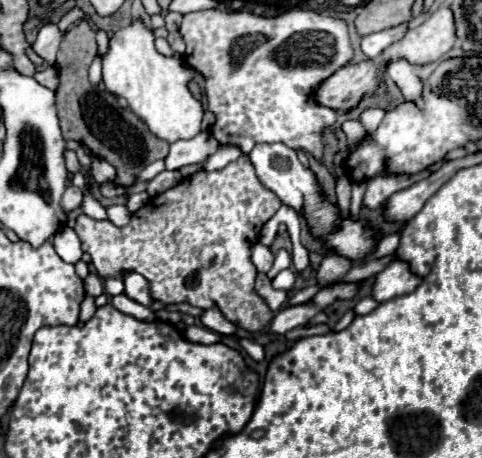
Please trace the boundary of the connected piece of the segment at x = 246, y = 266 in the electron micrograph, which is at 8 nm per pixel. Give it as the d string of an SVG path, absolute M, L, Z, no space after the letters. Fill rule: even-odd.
M239 156L235 162L227 164L219 174L217 172L197 172L199 176L195 182L179 184L179 204L165 204L159 208L151 208L151 214L147 218L139 218L137 214L131 216L131 222L123 228L117 228L109 220L93 220L85 214L77 218L75 232L81 238L83 252L87 252L93 258L93 266L97 268L97 274L101 278L123 278L127 272L139 272L151 288L151 298L159 300L163 304L177 304L177 302L189 302L197 308L211 308L219 306L221 312L227 316L227 320L239 324L241 328L249 332L257 332L265 328L273 312L269 306L253 292L257 270L251 262L251 246L259 240L259 232L263 224L279 210L281 200L267 190L249 160L249 156ZM203 176L209 180L209 188L199 188L203 184Z

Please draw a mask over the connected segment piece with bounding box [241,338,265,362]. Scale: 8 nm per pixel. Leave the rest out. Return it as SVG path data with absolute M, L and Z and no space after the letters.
M241 340L241 346L245 348L245 352L255 360L255 362L261 362L263 358L265 358L265 352L263 352L263 346L259 346L259 344L255 344L255 342L251 342L251 340Z

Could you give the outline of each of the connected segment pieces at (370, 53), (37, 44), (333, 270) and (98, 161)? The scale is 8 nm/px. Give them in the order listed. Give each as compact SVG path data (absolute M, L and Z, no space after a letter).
M401 24L401 26L395 26L395 28L387 28L387 30L381 30L381 32L361 36L361 52L367 58L377 58L387 46L397 42L405 32L407 32L407 26Z
M53 22L43 24L43 26L39 28L37 40L33 42L33 50L35 50L41 58L45 58L47 64L53 66L53 64L55 64L55 54L57 54L59 44L61 44L61 38L63 38L63 34L61 34L61 30L57 28L57 24L53 24Z
M329 256L329 258L325 258L321 262L319 272L317 272L317 280L321 284L327 284L327 282L333 282L333 280L343 278L347 272L349 272L349 260L347 258Z
M93 158L91 174L93 174L93 178L95 178L97 184L105 184L105 182L113 182L115 180L113 166L109 162L105 162L103 158Z

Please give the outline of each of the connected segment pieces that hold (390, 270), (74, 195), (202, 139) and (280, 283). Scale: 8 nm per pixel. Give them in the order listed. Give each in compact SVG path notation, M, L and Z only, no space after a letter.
M391 262L387 264L377 276L375 276L375 284L373 284L373 292L371 296L377 302L387 302L391 298L403 296L403 294L411 294L417 286L421 284L421 278L411 274L409 266L405 262Z
M69 186L65 190L65 194L61 196L61 208L63 208L63 212L71 212L71 210L79 208L81 202L83 202L83 192L81 192L81 188L75 188L75 186Z
M201 132L191 140L173 142L169 146L165 164L169 170L179 170L181 166L187 166L187 164L205 162L217 148L219 148L219 142L215 142L209 132Z
M283 270L283 272L279 272L277 278L273 280L273 288L277 288L277 290L285 290L285 292L289 292L289 290L293 290L293 286L295 286L295 274L293 274L291 270Z

